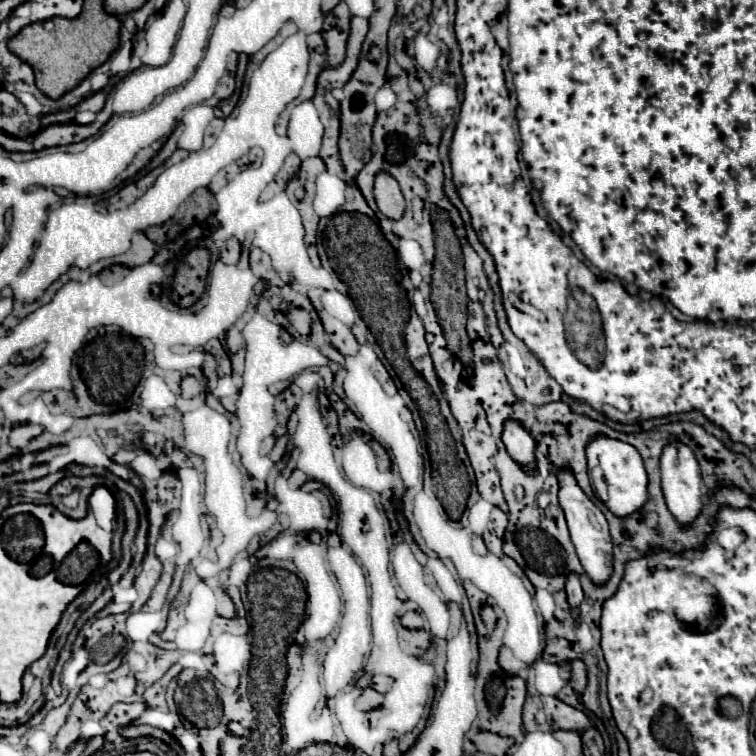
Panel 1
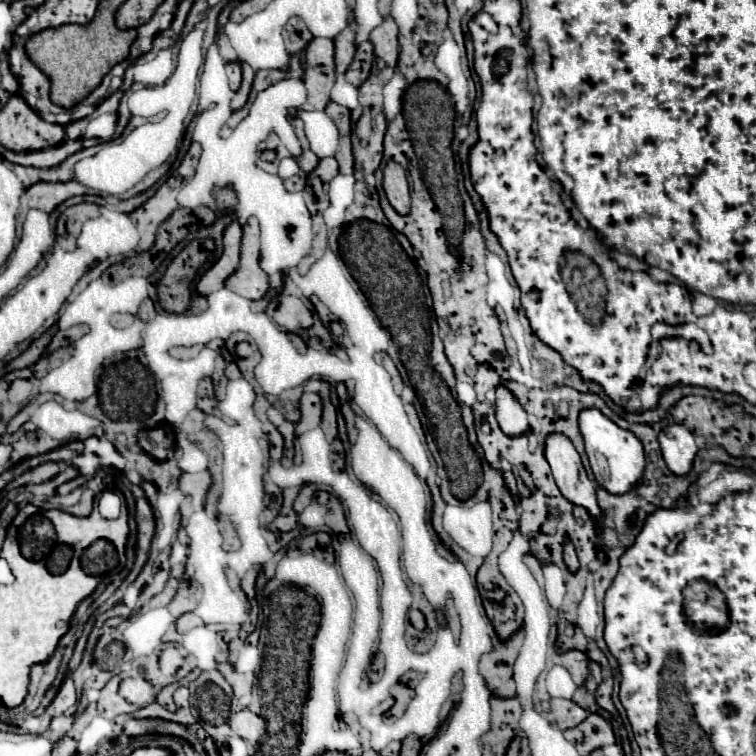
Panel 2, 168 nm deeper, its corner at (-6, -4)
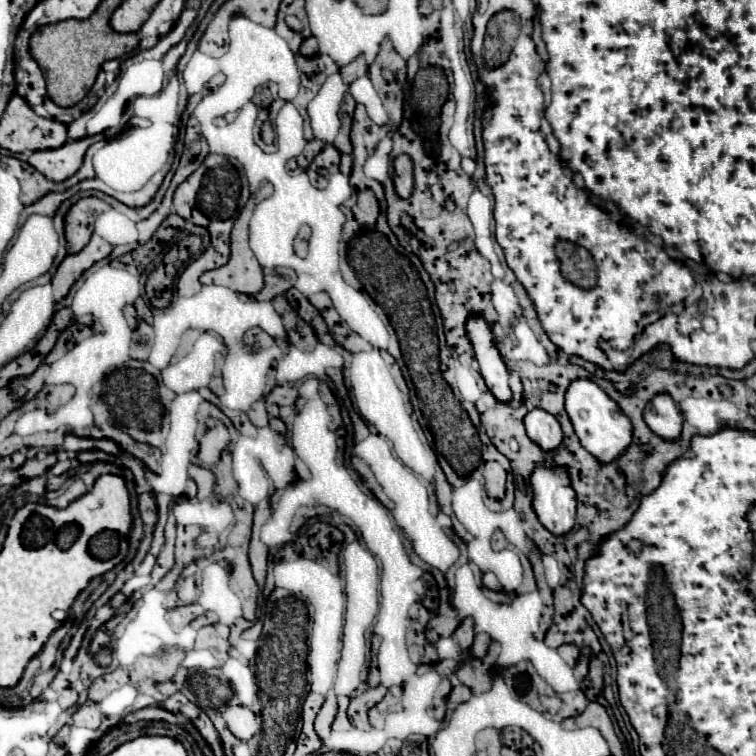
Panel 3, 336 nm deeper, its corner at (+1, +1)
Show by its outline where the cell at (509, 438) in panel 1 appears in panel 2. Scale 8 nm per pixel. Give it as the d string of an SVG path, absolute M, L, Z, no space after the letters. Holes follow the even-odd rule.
M506 388L496 390L496 418L502 432L510 438L528 434L528 414Z

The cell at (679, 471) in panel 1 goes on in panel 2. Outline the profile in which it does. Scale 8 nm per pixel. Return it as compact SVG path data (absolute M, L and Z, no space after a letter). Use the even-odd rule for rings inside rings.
M680 424L674 426L666 426L660 436L660 448L662 448L662 456L664 462L668 466L668 470L674 476L686 476L694 464L694 458L698 454L698 446L694 436L690 434L690 430L686 430Z

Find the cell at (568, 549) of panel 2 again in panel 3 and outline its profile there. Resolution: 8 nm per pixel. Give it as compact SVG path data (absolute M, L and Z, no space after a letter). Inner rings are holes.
M537 465L531 473L533 511L553 535L569 533L575 525L577 497L567 467Z

